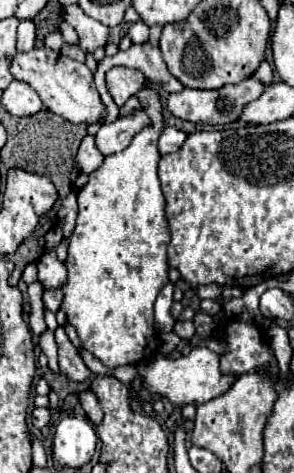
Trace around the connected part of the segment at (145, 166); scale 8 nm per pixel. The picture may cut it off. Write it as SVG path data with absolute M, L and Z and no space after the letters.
M147 82L135 94L139 100L141 110L149 116L149 126L141 128L129 146L119 152L111 154L103 160L103 164L89 174L89 184L79 192L79 216L77 226L69 240L69 254L67 254L67 270L69 278L63 286L63 304L61 310L67 314L67 320L77 328L77 336L97 360L101 360L107 368L139 364L159 350L159 338L153 326L153 304L163 288L169 284L169 262L167 262L167 246L169 246L169 232L165 220L165 198L157 178L157 164L159 164L159 150L157 140L163 130L163 102L155 88Z

